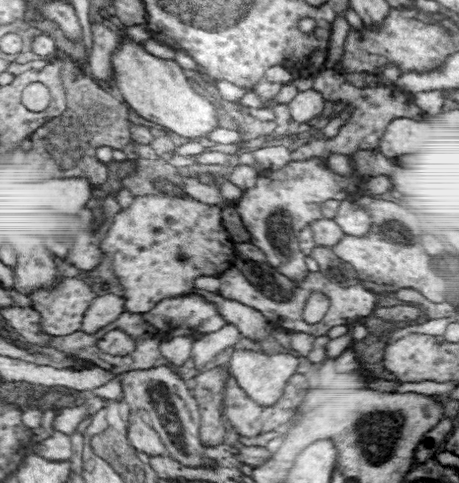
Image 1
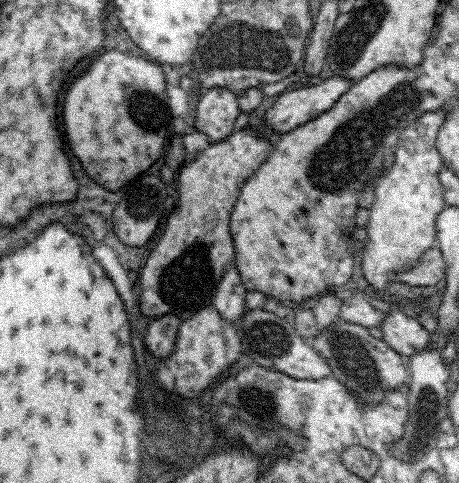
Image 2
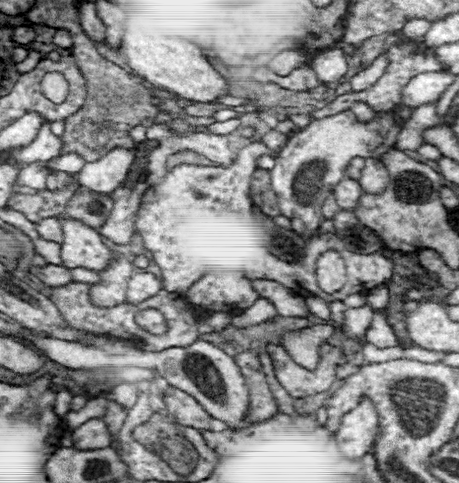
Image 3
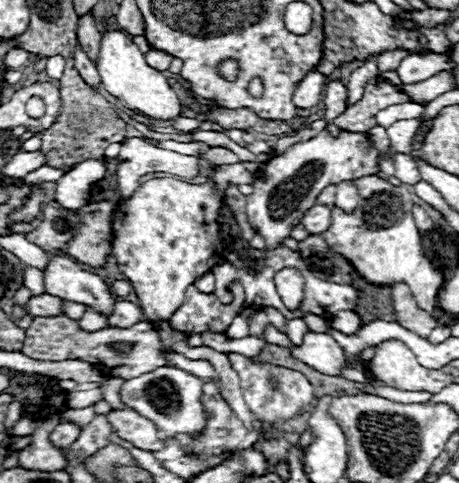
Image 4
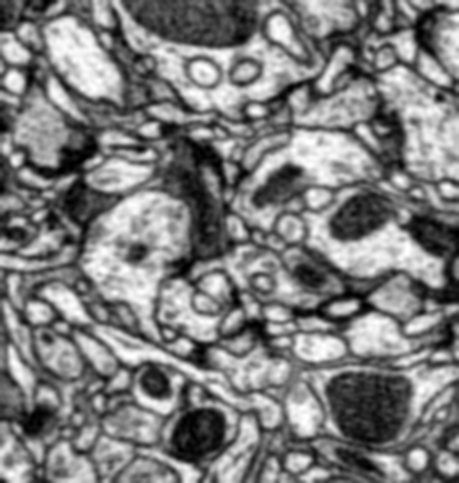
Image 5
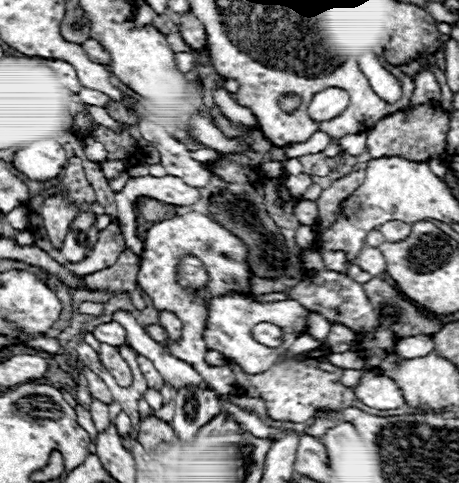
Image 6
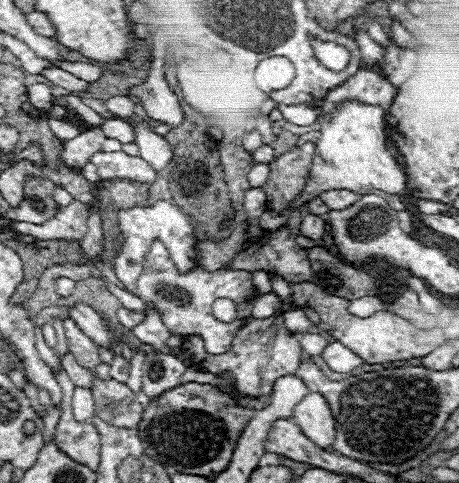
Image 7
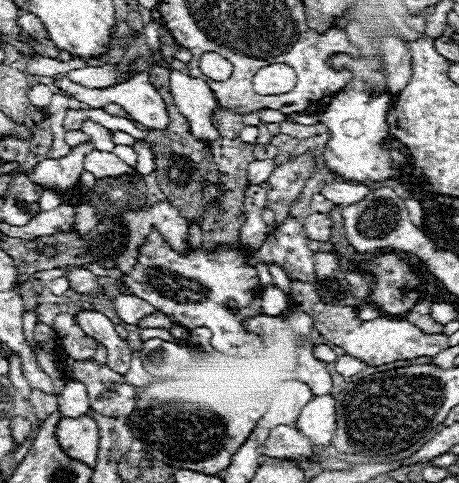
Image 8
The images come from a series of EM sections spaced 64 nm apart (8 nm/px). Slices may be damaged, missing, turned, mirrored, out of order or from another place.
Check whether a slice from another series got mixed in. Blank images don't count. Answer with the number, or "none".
2

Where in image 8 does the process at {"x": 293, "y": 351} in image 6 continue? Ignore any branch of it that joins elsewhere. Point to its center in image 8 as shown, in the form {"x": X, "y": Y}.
{"x": 276, "y": 304}

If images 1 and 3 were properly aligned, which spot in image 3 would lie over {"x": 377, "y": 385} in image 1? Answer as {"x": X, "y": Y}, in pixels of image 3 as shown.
{"x": 407, "y": 358}

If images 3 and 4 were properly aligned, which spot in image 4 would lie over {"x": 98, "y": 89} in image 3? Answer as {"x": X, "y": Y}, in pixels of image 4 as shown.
{"x": 76, "y": 110}

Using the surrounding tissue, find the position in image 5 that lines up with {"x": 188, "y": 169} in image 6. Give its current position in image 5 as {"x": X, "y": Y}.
{"x": 129, "y": 148}

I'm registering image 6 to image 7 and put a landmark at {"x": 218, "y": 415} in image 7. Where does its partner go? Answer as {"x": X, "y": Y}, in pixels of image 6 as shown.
{"x": 248, "y": 440}

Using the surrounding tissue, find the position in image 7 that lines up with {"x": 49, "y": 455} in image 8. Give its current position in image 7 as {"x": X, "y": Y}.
{"x": 56, "y": 456}

